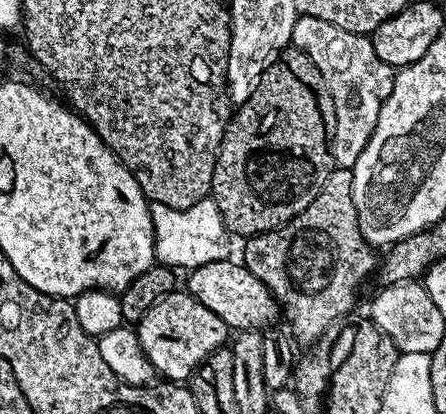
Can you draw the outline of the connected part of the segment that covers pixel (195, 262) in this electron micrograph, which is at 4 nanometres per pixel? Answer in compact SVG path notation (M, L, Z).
M207 198L187 208L169 208L151 203L150 217L154 227L154 255L161 263L175 270L189 270L204 266L204 262L227 259L228 233L214 199Z

